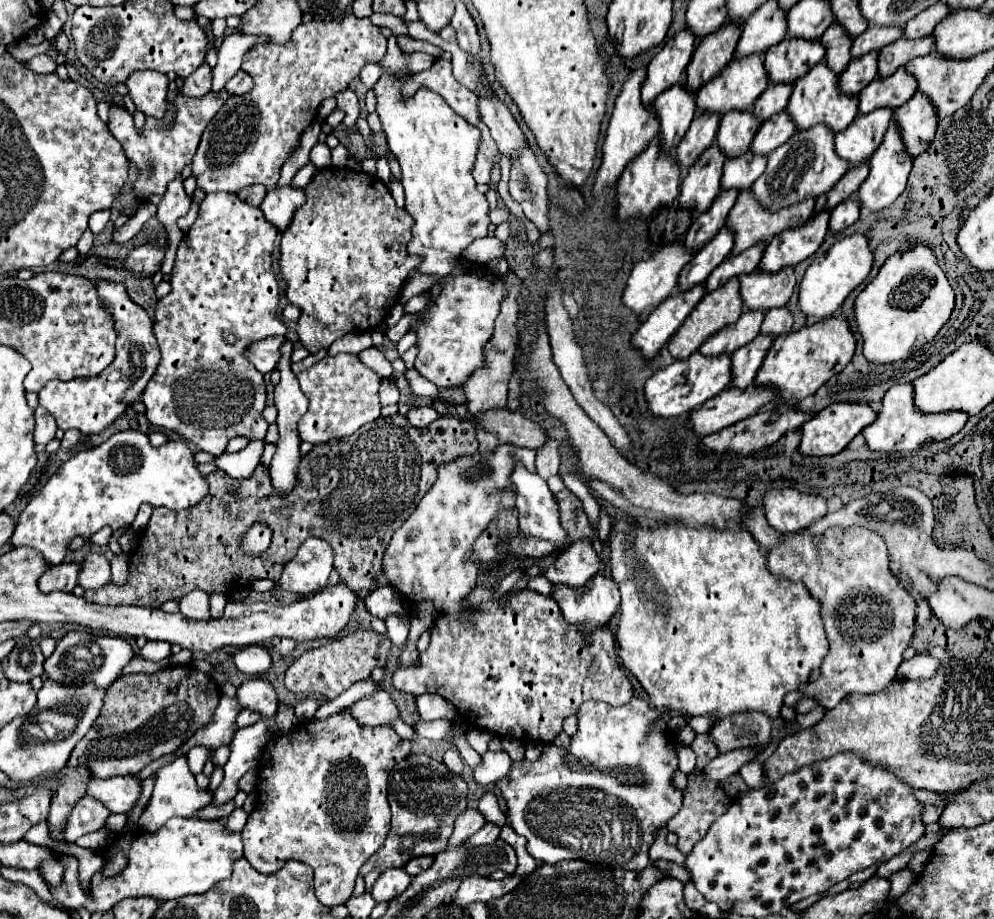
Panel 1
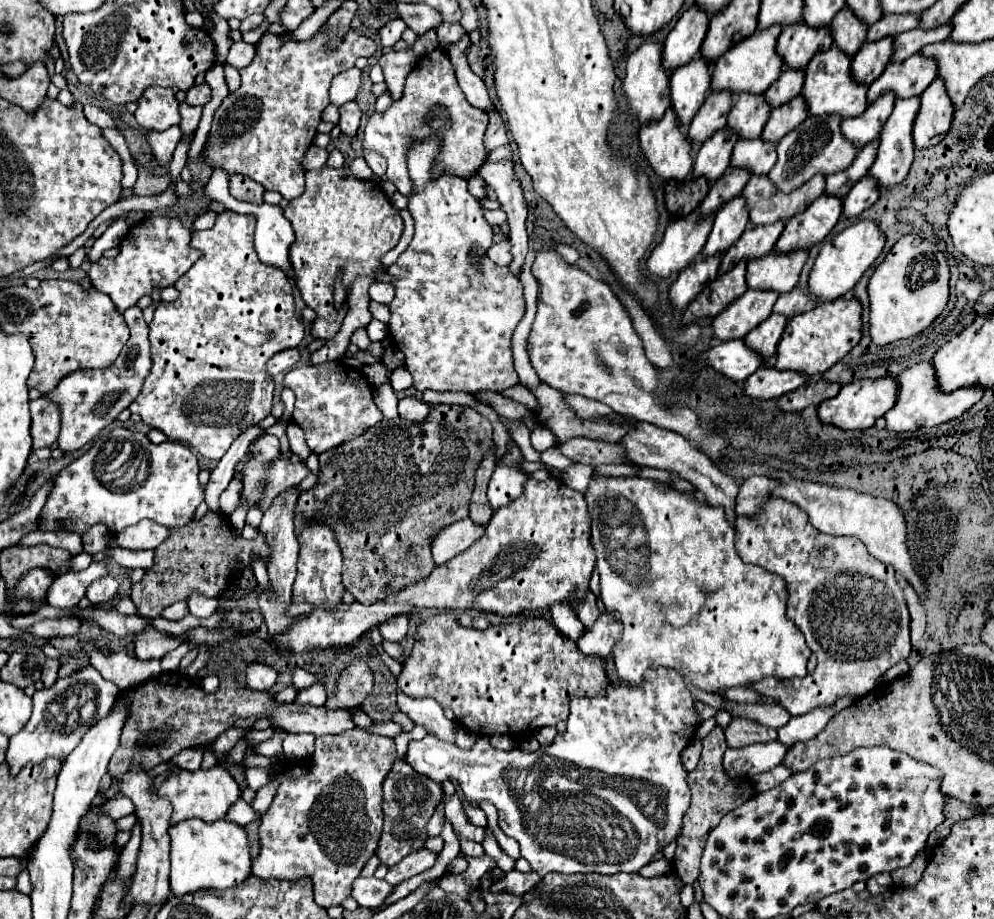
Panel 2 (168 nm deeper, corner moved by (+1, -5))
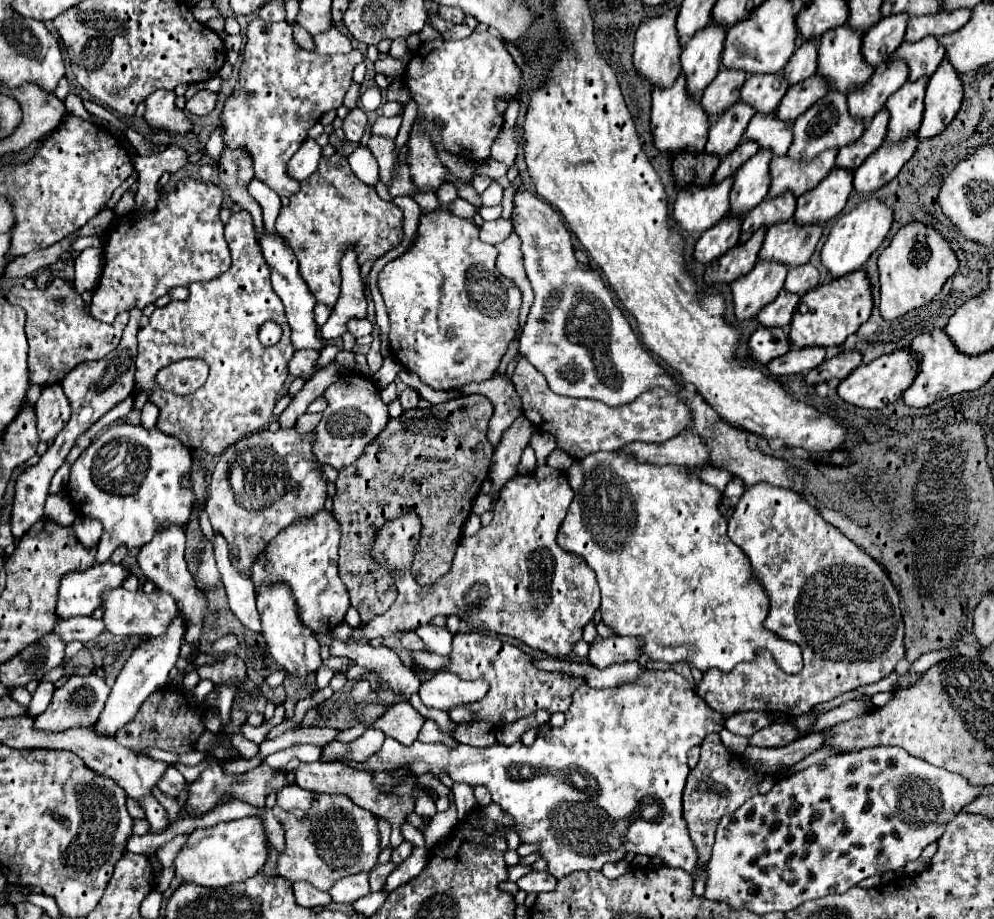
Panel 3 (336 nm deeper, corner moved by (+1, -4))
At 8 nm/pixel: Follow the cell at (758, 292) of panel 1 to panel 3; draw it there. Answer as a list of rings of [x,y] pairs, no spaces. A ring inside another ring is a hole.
[[[795,219],[775,223],[767,229],[759,259],[783,261],[787,267],[803,265],[815,251],[815,245],[821,239],[823,227],[817,225],[799,225]]]

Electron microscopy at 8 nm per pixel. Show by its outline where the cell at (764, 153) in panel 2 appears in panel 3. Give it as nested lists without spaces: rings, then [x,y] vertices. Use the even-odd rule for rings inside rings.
[[[755,113],[745,131],[745,139],[757,141],[761,147],[771,149],[773,155],[785,155],[793,141],[793,131],[789,123],[793,121],[781,121],[777,119],[775,113],[767,113],[767,115]]]

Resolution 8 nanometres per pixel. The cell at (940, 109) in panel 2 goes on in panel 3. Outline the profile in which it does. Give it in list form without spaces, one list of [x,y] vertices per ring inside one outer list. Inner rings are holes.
[[[945,57],[937,71],[929,77],[925,95],[925,115],[917,135],[921,139],[929,139],[941,133],[957,115],[961,99],[963,99],[961,77]]]

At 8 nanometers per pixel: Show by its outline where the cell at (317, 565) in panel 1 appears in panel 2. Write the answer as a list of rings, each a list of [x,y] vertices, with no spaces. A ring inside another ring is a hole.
[[[311,524],[307,530],[303,530],[299,536],[299,562],[297,562],[297,578],[293,584],[291,592],[291,602],[293,604],[319,604],[325,606],[327,610],[333,608],[345,588],[341,584],[341,550],[335,542],[335,534],[329,526],[323,524]]]

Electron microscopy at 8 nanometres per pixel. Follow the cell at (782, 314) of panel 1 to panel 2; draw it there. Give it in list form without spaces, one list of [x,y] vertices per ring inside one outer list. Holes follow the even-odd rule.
[[[791,290],[791,294],[783,294],[777,298],[773,312],[785,316],[787,320],[791,320],[795,314],[803,314],[807,310],[807,296],[801,290]]]

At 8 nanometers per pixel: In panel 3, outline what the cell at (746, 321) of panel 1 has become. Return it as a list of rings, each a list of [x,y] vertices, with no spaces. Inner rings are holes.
[[[759,259],[755,267],[731,283],[735,317],[739,321],[755,317],[767,303],[771,303],[783,289],[787,265],[779,261]]]

